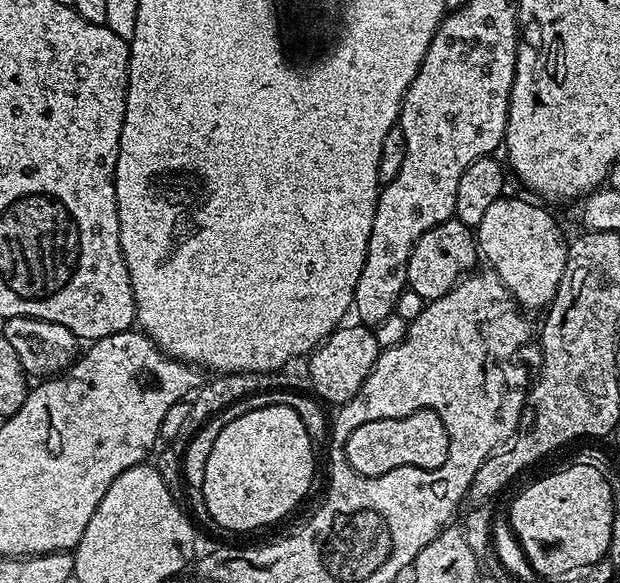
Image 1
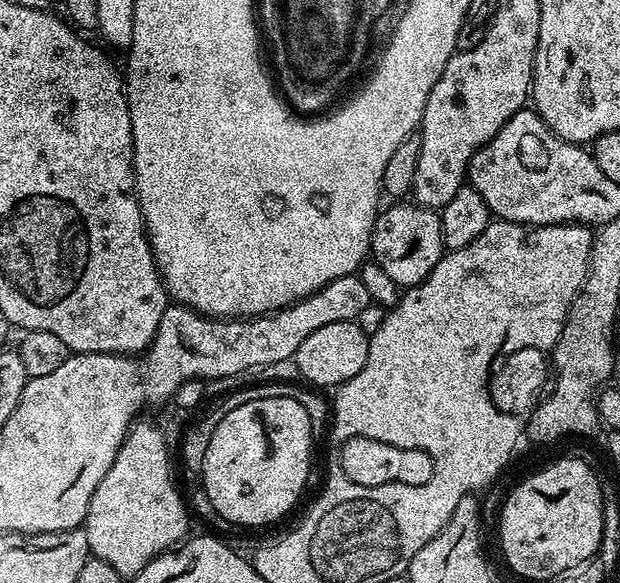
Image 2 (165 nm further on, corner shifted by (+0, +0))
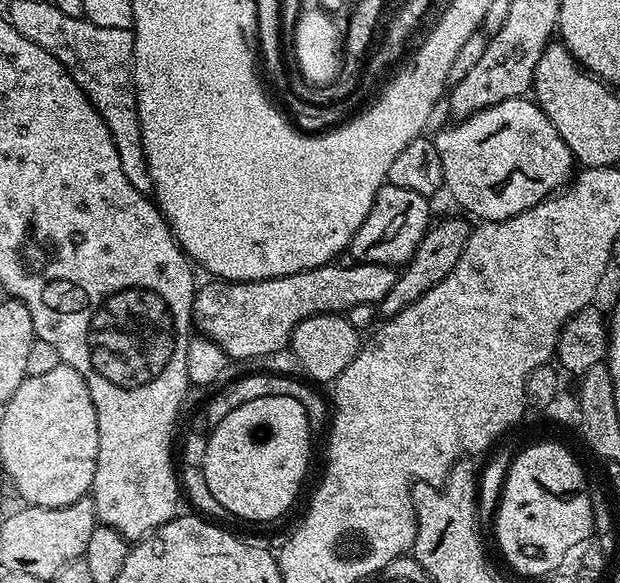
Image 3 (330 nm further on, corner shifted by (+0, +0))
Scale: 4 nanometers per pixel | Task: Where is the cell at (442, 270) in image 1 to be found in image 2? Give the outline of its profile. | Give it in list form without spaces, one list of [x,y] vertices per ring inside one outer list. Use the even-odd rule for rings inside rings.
[[[392,202],[376,217],[376,224],[372,227],[371,259],[401,289],[407,290],[415,284],[421,284],[432,273],[434,266],[445,254],[442,226],[440,225],[439,211],[422,208],[415,202]],[[408,203],[408,204],[404,204]],[[388,208],[388,209],[387,209]]]

